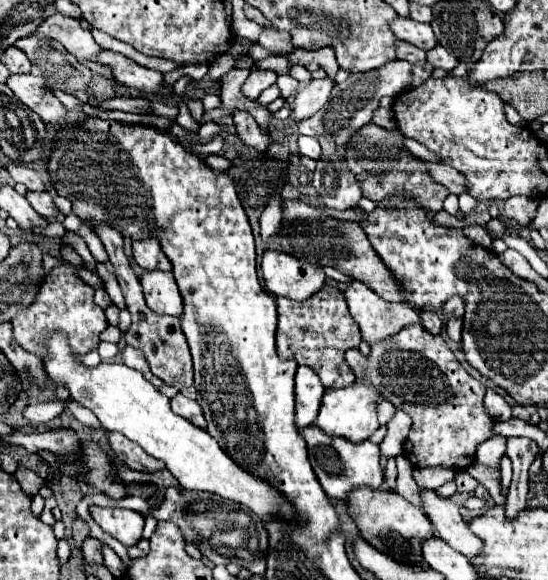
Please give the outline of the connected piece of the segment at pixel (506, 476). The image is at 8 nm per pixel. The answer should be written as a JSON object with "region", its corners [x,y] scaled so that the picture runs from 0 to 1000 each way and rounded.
{"region":[[[920,784],[914,790],[912,816],[914,816],[916,853],[923,857],[932,834],[936,817],[932,795],[923,784]]]}

